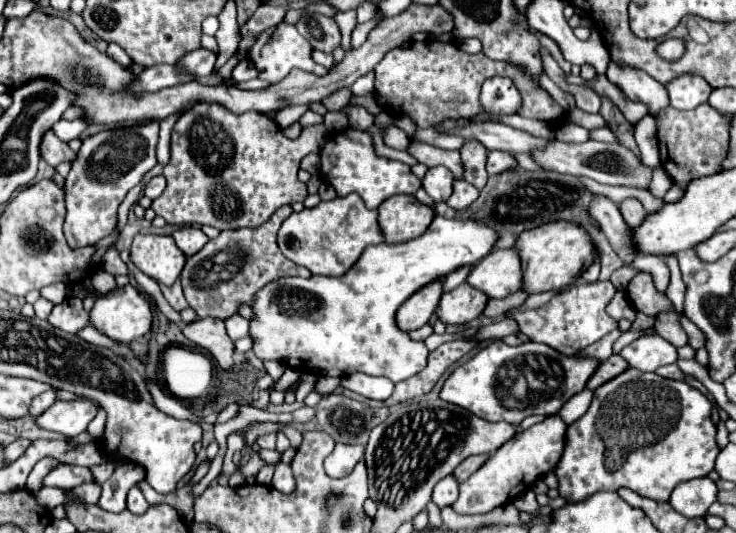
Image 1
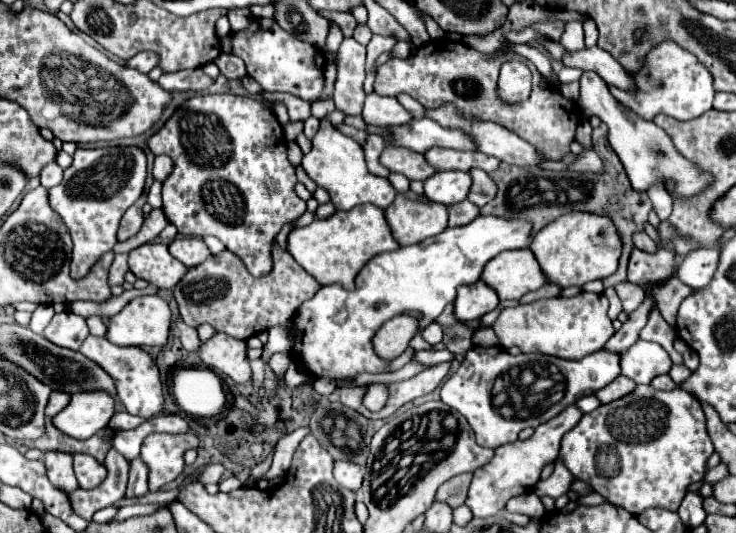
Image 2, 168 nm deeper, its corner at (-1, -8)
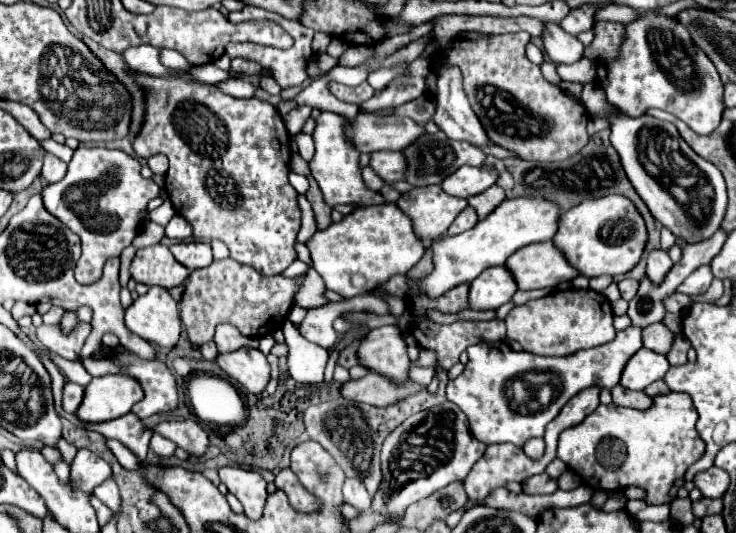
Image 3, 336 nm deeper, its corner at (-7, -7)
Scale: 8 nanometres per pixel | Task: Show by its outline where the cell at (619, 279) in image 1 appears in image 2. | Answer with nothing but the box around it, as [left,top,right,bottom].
[658,277,694,327]

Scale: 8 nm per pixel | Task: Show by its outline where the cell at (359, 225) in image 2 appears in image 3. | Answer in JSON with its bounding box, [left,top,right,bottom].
[306,204,424,298]

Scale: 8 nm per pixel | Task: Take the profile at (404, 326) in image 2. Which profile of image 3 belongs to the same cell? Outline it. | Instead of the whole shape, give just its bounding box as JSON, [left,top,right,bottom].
[358,326,408,382]

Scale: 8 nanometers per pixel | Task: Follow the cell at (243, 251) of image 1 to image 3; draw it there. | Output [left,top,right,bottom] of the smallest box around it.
[180,258,304,344]

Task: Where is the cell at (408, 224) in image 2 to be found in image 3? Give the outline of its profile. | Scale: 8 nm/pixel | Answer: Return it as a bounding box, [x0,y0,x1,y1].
[396,186,468,242]

